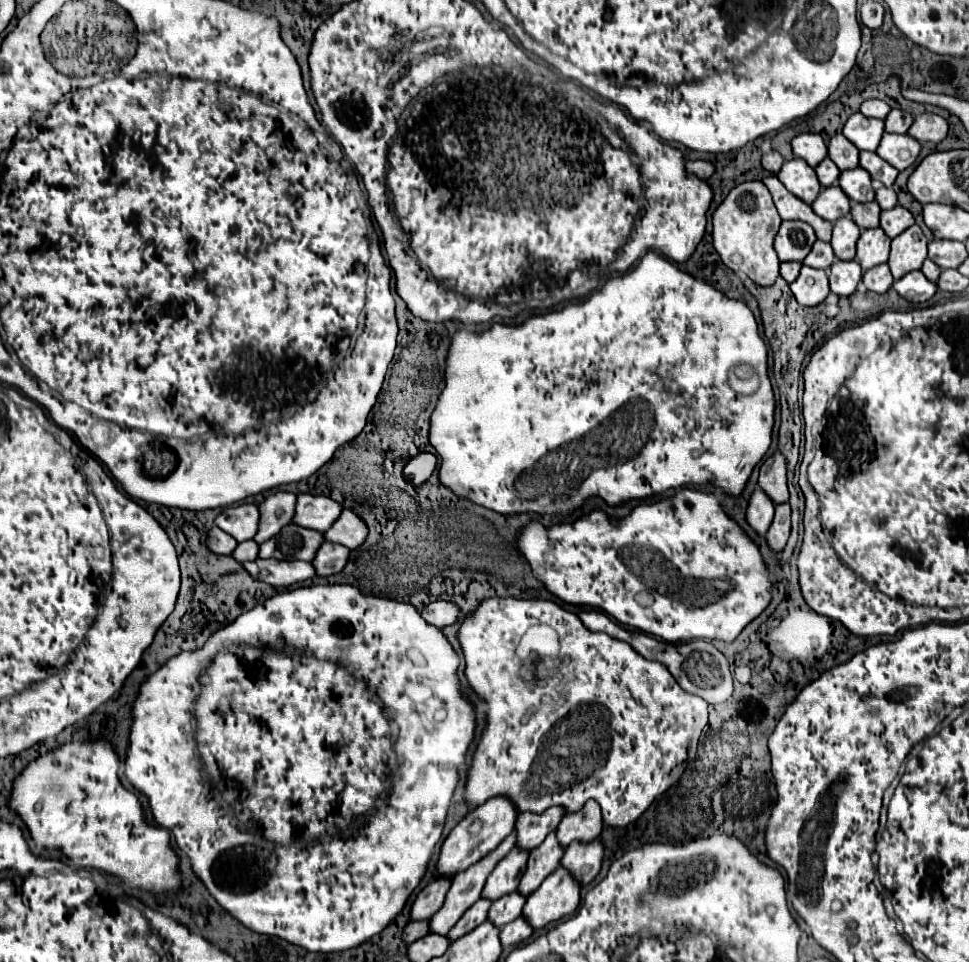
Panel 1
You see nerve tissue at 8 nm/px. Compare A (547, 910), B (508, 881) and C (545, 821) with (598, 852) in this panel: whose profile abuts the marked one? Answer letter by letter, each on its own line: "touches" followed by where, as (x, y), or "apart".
A: touches (572, 875)
B: apart
C: apart

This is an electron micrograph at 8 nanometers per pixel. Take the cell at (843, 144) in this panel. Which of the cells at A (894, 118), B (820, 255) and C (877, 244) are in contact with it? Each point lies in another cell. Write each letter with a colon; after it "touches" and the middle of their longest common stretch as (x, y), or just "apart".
A: apart
B: apart
C: apart

